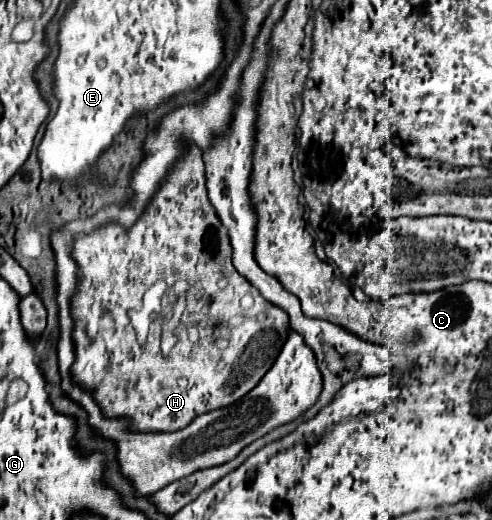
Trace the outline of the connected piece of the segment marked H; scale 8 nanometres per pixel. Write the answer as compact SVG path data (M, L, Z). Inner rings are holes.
M192 146L188 156L178 162L178 170L178 174L168 174L156 198L148 204L146 212L138 218L134 228L130 228L132 232L126 232L122 226L110 224L106 228L94 230L92 234L78 236L74 244L74 258L82 266L82 284L72 304L72 314L76 318L76 362L72 366L72 374L76 382L94 390L96 400L98 404L102 404L106 416L130 416L134 430L180 430L204 412L234 404L246 392L250 392L274 364L288 330L286 312L264 300L262 294L246 278L242 278L238 270L234 270L232 246L226 226L222 224L222 220L218 220L218 214L214 212L210 198L206 196L206 176L202 172L200 148ZM174 276L198 280L198 290L188 290L190 300L186 300L186 310L174 330L178 342L168 352L168 356L164 356L160 348L160 324L156 320L156 314L150 314L150 330L144 346L136 338L130 314L142 308L142 296L154 282L168 282ZM196 294L198 300L208 298L218 306L216 324L202 326L200 342L192 342L192 338L188 336L188 326L192 326L194 302L198 302L194 300Z

